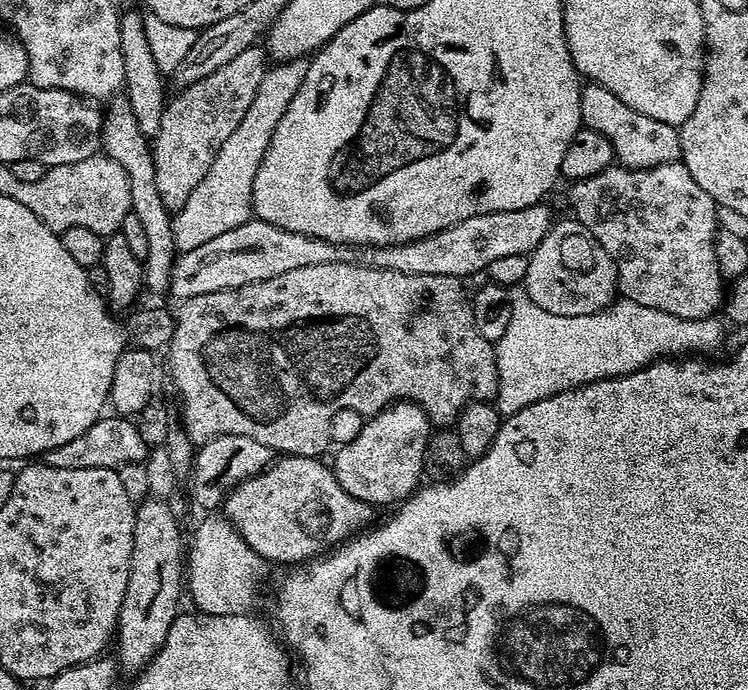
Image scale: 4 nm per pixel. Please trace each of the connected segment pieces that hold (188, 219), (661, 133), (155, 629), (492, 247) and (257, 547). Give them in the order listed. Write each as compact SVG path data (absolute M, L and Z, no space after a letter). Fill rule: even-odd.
M308 60L278 62L272 67L265 71L262 82L258 82L258 94L254 94L250 110L246 110L242 122L238 122L238 130L222 142L222 150L218 150L210 170L206 170L206 178L194 186L194 194L186 198L186 206L172 216L177 253L195 250L210 242L210 238L218 238L218 234L226 234L226 230L234 230L234 226L242 226L253 219L254 176L258 174L258 166L278 122L282 122L282 114L286 114L286 106L290 106L290 98L298 94L298 86L302 86L302 78L306 78Z
M588 82L581 87L580 122L583 127L598 130L598 134L606 134L606 138L610 138L617 165L626 168L653 168L680 160L680 134L677 125L658 122L658 118L630 110L630 106L622 102L622 98L614 98L614 94L610 94L610 90L606 90L606 86L601 84Z
M155 498L136 505L130 578L114 633L115 659L123 671L125 668L131 674L139 673L154 658L162 642L166 642L166 634L182 608L180 592L182 596L182 581L186 576L186 544L180 541L180 524L170 505L168 500Z
M541 202L534 206L526 206L522 210L502 210L490 214L478 214L446 230L435 232L421 240L413 240L411 244L394 244L386 248L364 246L359 249L358 260L359 263L371 264L374 268L398 270L402 274L442 274L443 276L465 278L464 276L472 276L475 272L483 273L490 266L490 262L494 262L494 258L507 258L510 254L528 256L532 249L538 246L538 242L546 238L549 228L554 223L553 217L548 217L546 205L547 203Z
M281 455L279 458L273 459L268 467L263 468L254 478L246 478L246 482L242 482L238 487L233 488L227 496L224 497L222 503L222 512L226 519L235 526L240 537L244 539L248 545L260 555L265 562L272 560L276 564L288 564L287 566L297 565L299 562L307 562L315 557L325 555L332 551L333 548L341 545L346 540L352 539L353 536L365 531L373 523L372 512L373 505L362 502L358 498L354 498L350 494L346 494L346 490L342 490L342 486L338 482L336 473L332 471L327 463L323 464L323 459L315 456L286 456Z

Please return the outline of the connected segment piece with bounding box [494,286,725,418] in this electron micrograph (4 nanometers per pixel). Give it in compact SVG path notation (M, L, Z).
M522 286L511 289L510 295L510 326L506 326L506 334L502 334L502 338L494 344L498 366L498 390L494 403L504 418L518 414L518 410L534 402L542 402L542 398L550 398L554 394L580 388L590 382L637 372L647 364L653 364L655 360L684 358L689 354L708 354L711 348L719 346L720 339L724 336L725 321L716 316L707 316L705 320L678 318L674 314L666 314L666 310L638 306L638 302L623 298L613 300L607 308L594 314L555 316L542 310L542 306L538 306L538 302L534 302Z

